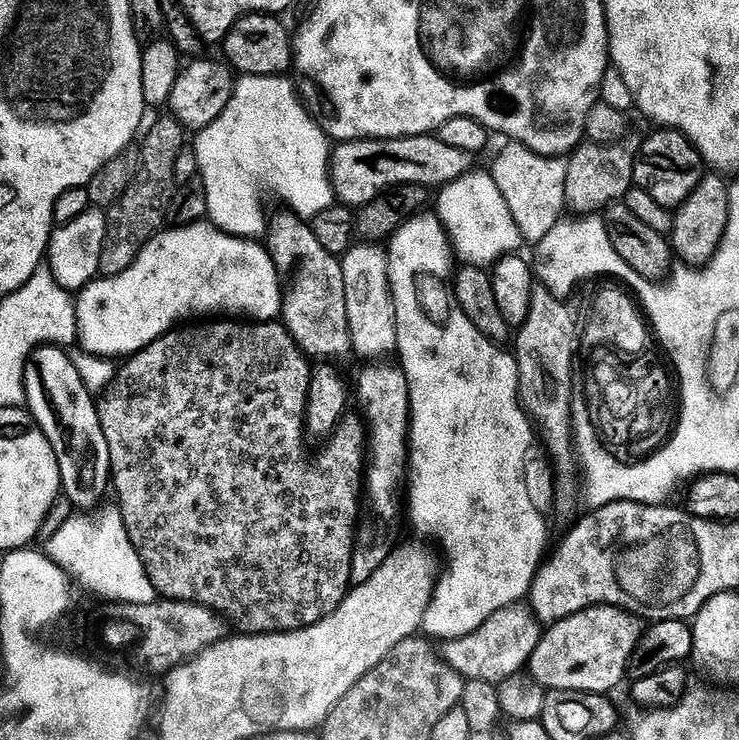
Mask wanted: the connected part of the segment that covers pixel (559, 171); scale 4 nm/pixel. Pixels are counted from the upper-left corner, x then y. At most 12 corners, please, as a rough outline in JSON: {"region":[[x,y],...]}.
{"region":[[505,143],[490,174],[521,237],[561,223],[567,163]]}

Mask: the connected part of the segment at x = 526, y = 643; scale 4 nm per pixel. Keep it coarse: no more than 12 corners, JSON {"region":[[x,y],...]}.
{"region":[[524,602],[443,645],[465,681],[525,671],[542,635]]}

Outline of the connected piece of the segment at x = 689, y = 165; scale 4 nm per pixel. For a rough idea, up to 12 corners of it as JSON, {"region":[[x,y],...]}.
{"region":[[675,130],[635,153],[632,183],[675,210],[702,179],[696,147]]}

